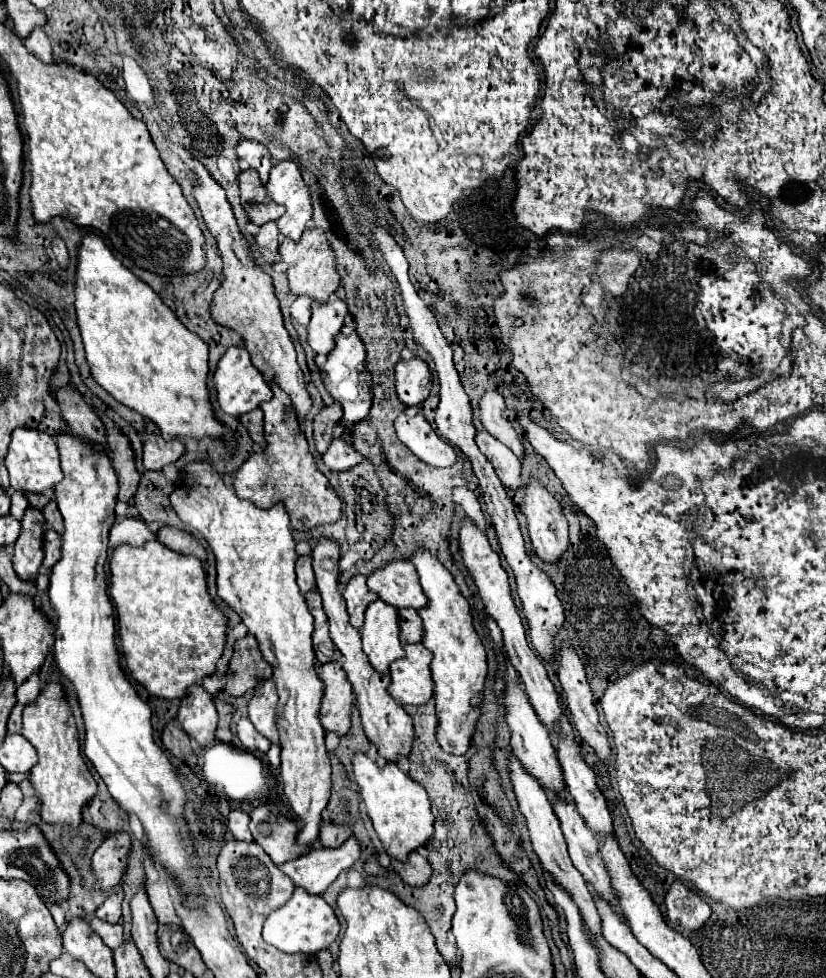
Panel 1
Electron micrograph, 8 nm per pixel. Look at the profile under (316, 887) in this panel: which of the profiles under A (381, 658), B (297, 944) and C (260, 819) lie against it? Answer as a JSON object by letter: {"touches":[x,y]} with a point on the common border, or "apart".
{"A":"apart","B":{"touches":[308,891]},"C":{"touches":[294,858]}}

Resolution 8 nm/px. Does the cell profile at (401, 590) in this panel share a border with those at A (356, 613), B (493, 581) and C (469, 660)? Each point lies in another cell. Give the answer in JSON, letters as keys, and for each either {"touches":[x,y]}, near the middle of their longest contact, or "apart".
{"A":{"touches":[370,590]},"B":"apart","C":{"touches":[419,583]}}

